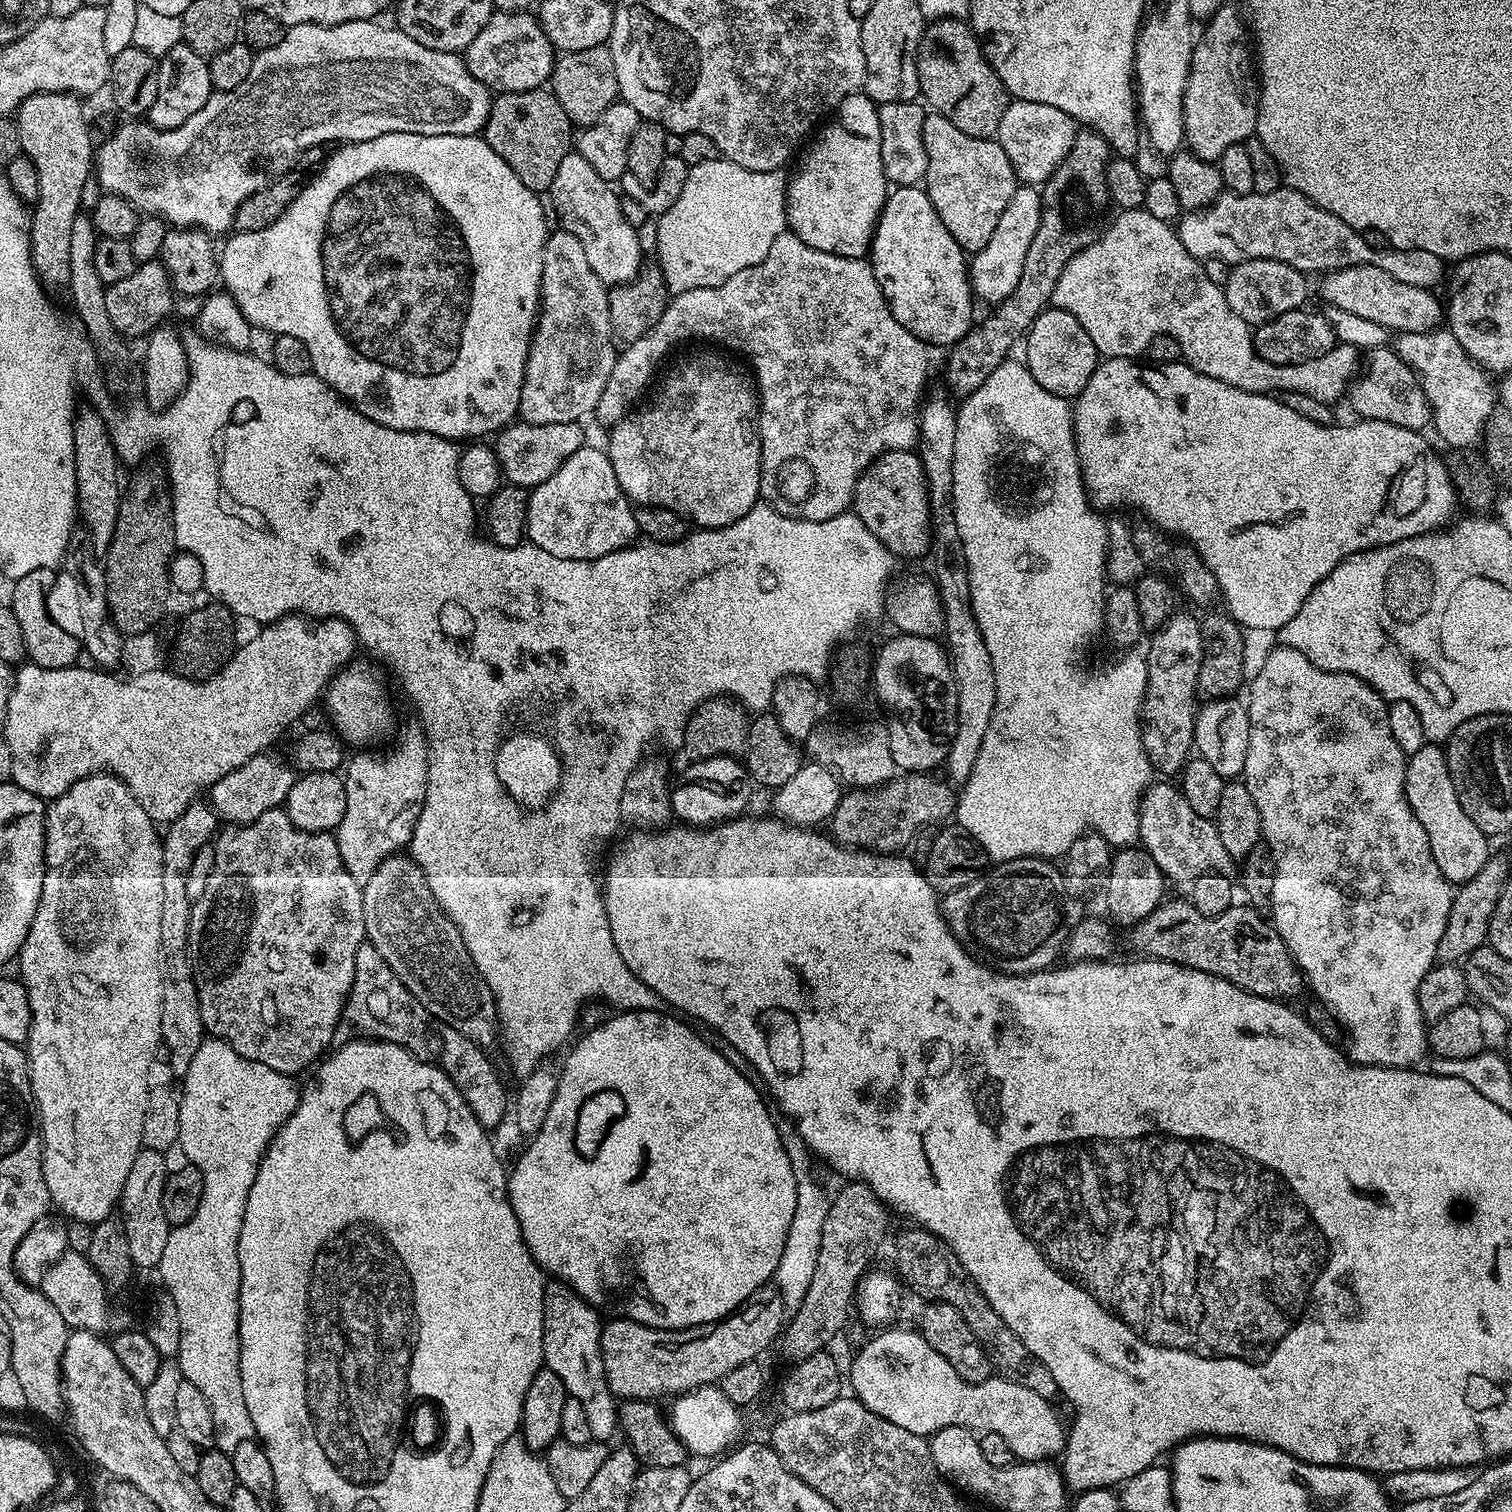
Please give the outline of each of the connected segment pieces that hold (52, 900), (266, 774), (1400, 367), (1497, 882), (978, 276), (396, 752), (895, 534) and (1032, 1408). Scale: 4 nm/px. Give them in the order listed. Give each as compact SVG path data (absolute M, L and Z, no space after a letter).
M101 774L87 776L66 794L47 805L44 818L44 877L40 909L26 934L26 942L20 947L18 965L19 979L23 980L32 1011L32 1025L26 1045L28 1058L28 1081L32 1084L32 1098L38 1113L40 1139L42 1141L42 1174L46 1178L46 1190L50 1190L53 1205L65 1217L86 1224L97 1224L109 1219L117 1211L120 1195L126 1186L126 1174L134 1166L134 1158L141 1150L142 1118L146 1118L148 1101L148 1067L161 1047L160 1015L162 1014L162 982L164 974L160 958L162 942L162 836L157 825L142 810L138 798L130 794L128 785L116 776Z
M261 754L250 758L250 762L238 766L238 770L218 778L218 782L212 784L210 803L225 825L249 824L254 822L254 818L262 818L266 810L281 807L287 801L298 776L291 763L283 764L278 757L272 755Z
M1388 346L1375 348L1367 353L1362 371L1352 381L1346 393L1346 404L1357 412L1355 415L1359 419L1390 422L1403 428L1424 430L1432 420L1432 407L1428 405L1416 372Z
M1491 855L1482 870L1459 887L1453 895L1450 915L1446 922L1446 930L1436 951L1441 963L1459 963L1478 947L1485 945L1488 937L1489 921L1495 910L1495 904L1500 896L1503 885L1510 877L1510 866L1504 859Z
M1036 186L1017 187L1010 202L1006 202L1006 210L1002 210L1002 218L998 218L994 234L990 234L990 242L986 242L984 249L975 253L970 260L972 295L977 301L985 300L988 306L995 306L1014 294L1018 278L1022 278L1026 250L1030 250L1030 242L1034 242L1034 234L1038 234L1043 206L1041 189Z
M419 723L406 725L389 752L379 756L368 751L372 750L359 751L362 753L353 760L351 757L343 769L346 814L334 829L338 854L342 854L346 870L361 882L368 881L384 860L411 845L418 814L426 802L428 781L428 742Z
M915 451L884 452L860 475L852 495L856 517L892 551L893 556L920 556L930 548L928 483L922 462Z
M894 1327L881 1331L881 1336L874 1337L852 1360L850 1392L862 1402L862 1406L866 1406L866 1410L886 1418L886 1422L894 1422L894 1426L902 1426L902 1430L910 1430L910 1434L925 1438L931 1438L944 1427L964 1427L976 1434L999 1434L1010 1445L1010 1450L1014 1450L1020 1462L1047 1461L1054 1458L1052 1456L1059 1457L1065 1451L1065 1425L1060 1425L1053 1405L1042 1398L1042 1394L1034 1394L1034 1390L1026 1390L1026 1386L1018 1386L1018 1382L1010 1382L999 1374L977 1384L966 1382L958 1370L954 1370L954 1366L950 1366L950 1362L942 1358L942 1354L938 1354L930 1342L926 1342L919 1331Z

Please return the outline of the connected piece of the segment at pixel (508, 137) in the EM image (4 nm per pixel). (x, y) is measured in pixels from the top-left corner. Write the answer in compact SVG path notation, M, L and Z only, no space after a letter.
M535 88L525 92L499 93L493 99L482 135L490 150L494 150L494 154L498 154L498 158L518 174L522 186L531 192L544 194L551 189L562 158L566 158L573 147L574 125L552 91Z

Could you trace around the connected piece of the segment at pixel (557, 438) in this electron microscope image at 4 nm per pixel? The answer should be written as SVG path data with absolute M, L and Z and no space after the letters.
M513 422L495 437L494 447L503 479L509 485L531 490L546 482L576 450L586 444L579 423L526 424Z

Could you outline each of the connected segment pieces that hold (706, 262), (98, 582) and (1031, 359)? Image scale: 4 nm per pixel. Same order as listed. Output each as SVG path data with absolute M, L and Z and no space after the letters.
M726 159L711 160L689 167L686 186L678 194L678 202L670 206L659 217L660 225L656 228L656 252L660 255L658 267L664 272L664 281L669 293L675 294L686 290L702 290L706 286L722 286L726 278L734 278L738 270L746 270L774 246L774 238L788 228L788 181L783 171L759 172L746 170Z
M83 531L71 533L64 551L62 567L56 572L54 586L48 595L48 613L70 638L79 642L93 665L101 670L116 670L121 667L121 648L125 637L115 628L108 613L106 578L101 561L91 551Z
M1049 306L1040 312L1028 328L1023 348L1022 360L1028 365L1034 382L1038 382L1042 390L1050 390L1050 394L1065 398L1079 396L1086 382L1090 382L1090 374L1094 374L1098 363L1094 338L1090 338L1090 334L1086 334L1085 328L1082 327L1082 322L1078 322L1078 318L1074 318L1074 314L1064 308Z

